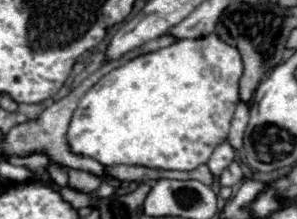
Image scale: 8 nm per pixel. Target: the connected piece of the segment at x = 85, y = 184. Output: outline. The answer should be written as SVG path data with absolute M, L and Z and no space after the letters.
M66 169L66 171L70 175L70 187L76 189L76 191L80 191L80 193L94 193L100 187L100 183L102 183L100 177L94 177L90 173L70 171L70 169Z

